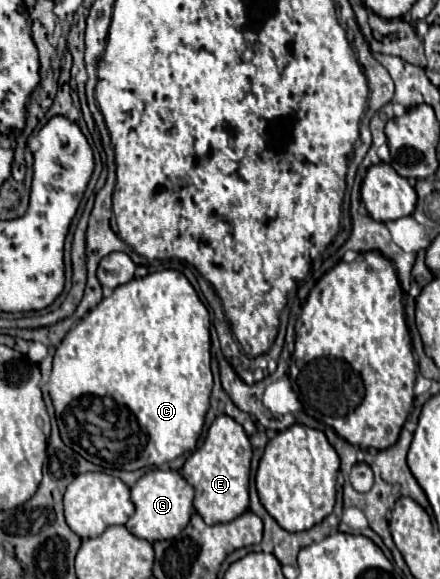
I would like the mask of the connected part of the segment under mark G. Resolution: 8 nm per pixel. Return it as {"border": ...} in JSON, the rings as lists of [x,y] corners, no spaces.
{"border":[[[160,468],[150,470],[132,486],[132,502],[136,510],[132,518],[126,522],[126,528],[136,538],[148,542],[176,538],[186,528],[190,516],[194,514],[192,500],[194,500],[194,488],[176,470],[160,470]]]}

